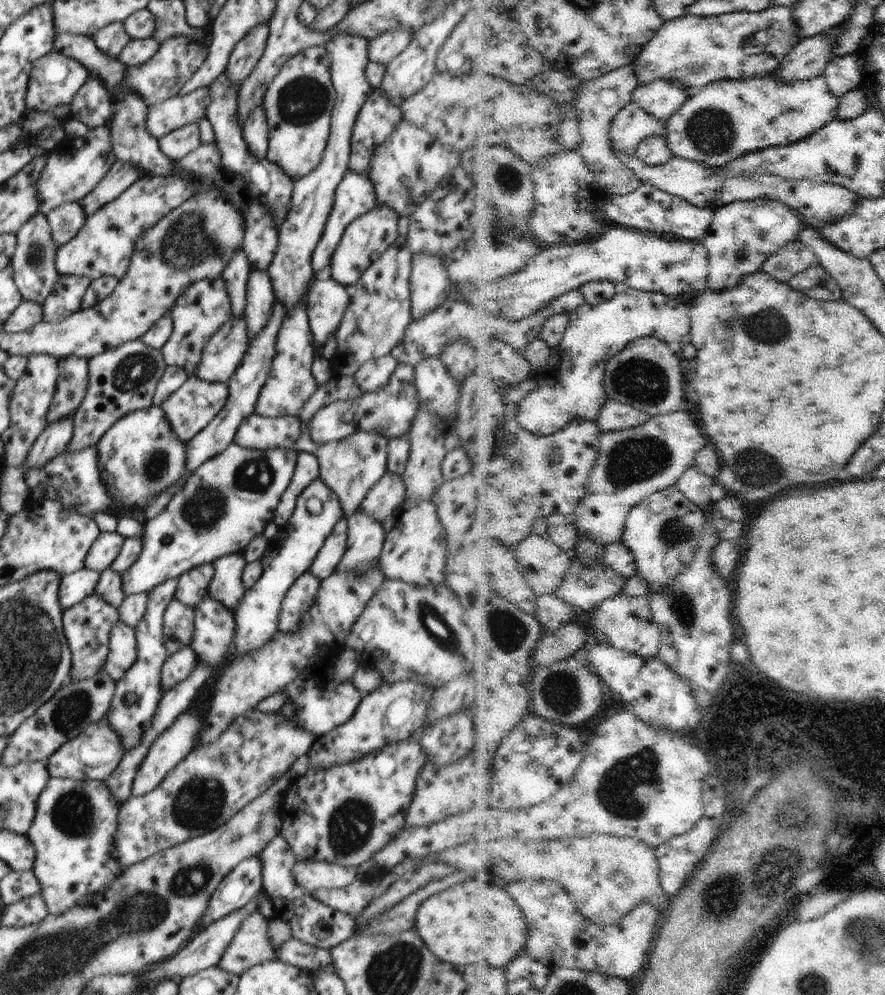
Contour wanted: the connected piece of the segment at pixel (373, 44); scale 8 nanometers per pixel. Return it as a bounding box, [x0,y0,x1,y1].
[369,27,411,63]

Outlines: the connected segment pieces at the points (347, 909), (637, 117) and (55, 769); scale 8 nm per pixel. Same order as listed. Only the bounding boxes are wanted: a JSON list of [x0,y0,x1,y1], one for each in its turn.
[[311,871,398,918],[611,101,668,155],[46,719,126,782]]

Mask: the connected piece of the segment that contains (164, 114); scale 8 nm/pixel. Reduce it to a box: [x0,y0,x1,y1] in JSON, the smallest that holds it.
[146,88,209,140]

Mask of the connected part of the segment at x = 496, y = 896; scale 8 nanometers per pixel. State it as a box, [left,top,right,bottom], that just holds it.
[415,880,531,968]

